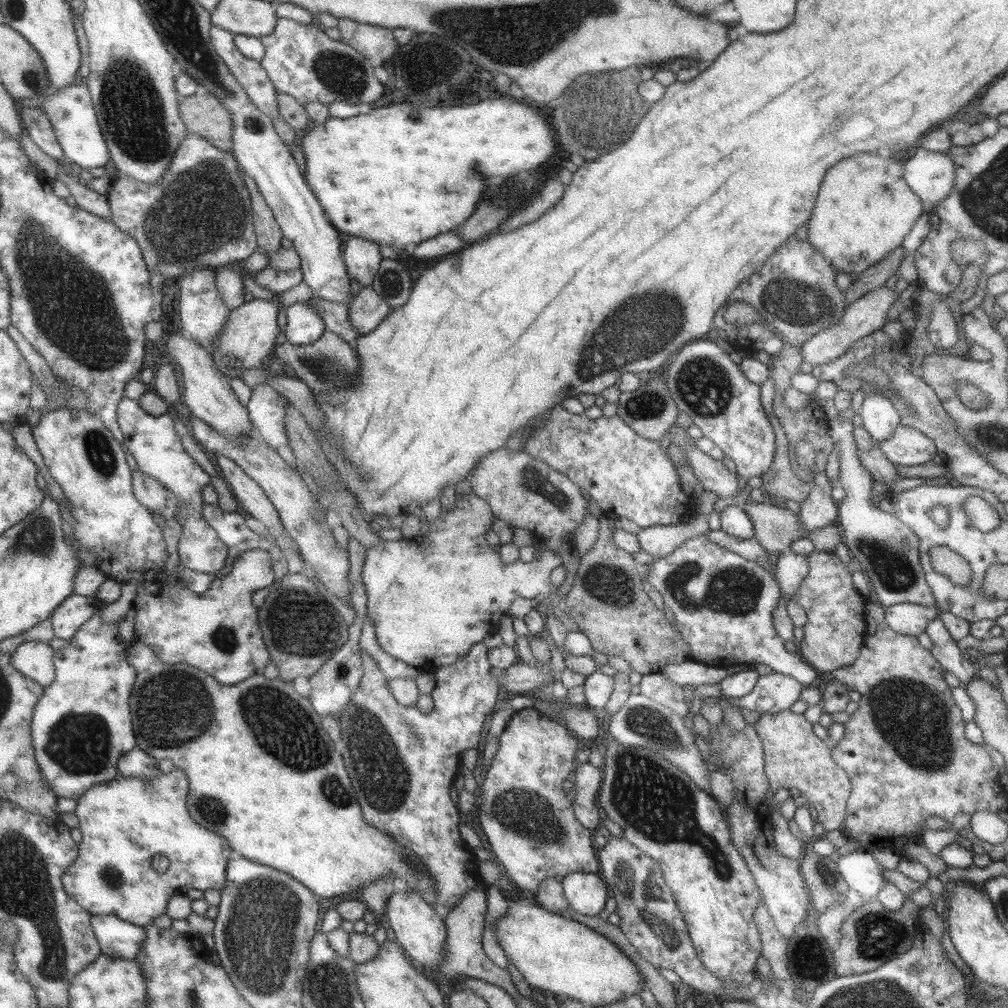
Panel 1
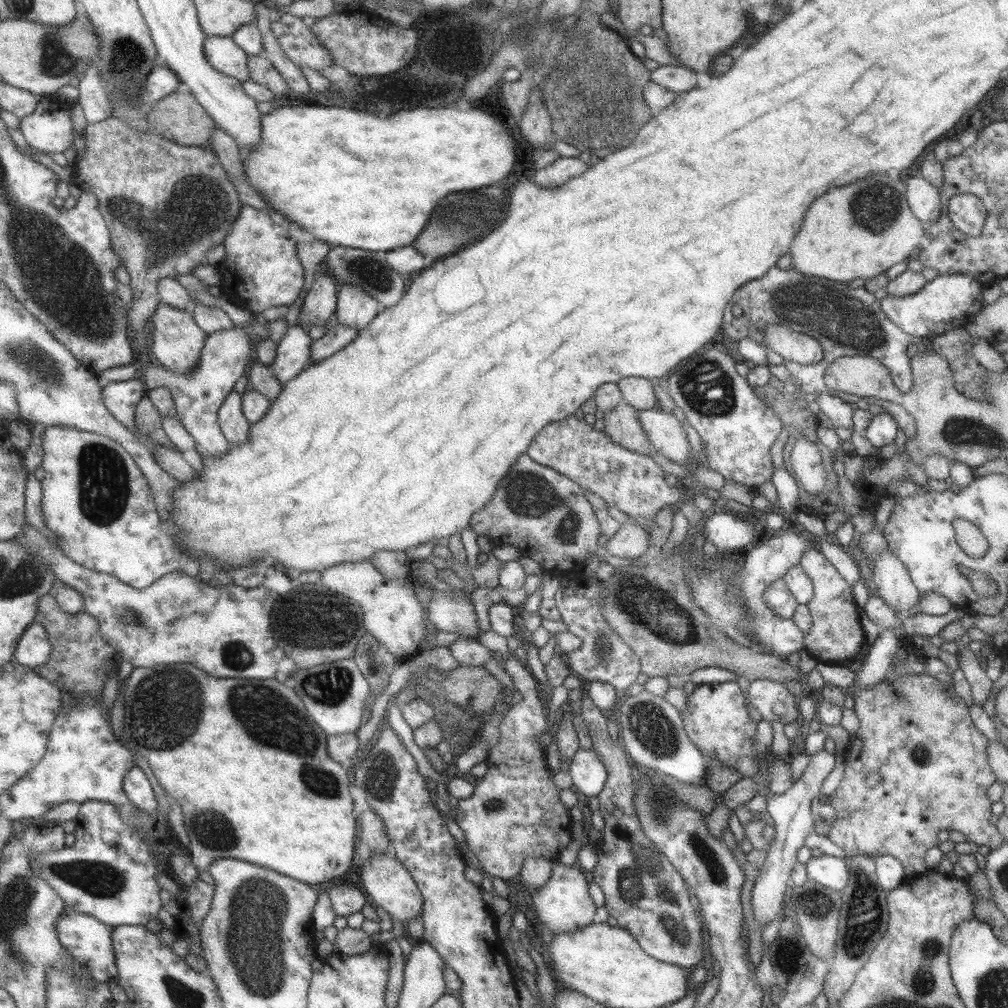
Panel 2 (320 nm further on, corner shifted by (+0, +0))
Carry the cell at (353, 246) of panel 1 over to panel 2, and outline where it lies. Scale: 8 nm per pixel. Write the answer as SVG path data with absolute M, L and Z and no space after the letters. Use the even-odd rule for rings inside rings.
M343 284L338 287L336 294L336 309L334 310L337 323L345 327L353 327L360 332L371 323L377 312L377 301L364 290Z

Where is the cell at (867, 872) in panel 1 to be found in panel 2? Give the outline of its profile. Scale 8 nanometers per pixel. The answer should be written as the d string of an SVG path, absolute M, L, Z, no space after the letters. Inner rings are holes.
M822 854L819 857L811 857L804 867L806 880L814 880L825 888L841 890L844 893L850 888L850 878L843 859Z

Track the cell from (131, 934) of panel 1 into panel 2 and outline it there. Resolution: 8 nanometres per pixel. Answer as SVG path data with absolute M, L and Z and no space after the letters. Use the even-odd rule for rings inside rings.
M67 907L59 917L56 929L60 940L63 942L63 947L67 949L67 953L72 954L79 964L85 965L97 982L115 982L118 976L118 966L114 937L112 936L114 927L105 924L94 916L89 916L88 914L77 912L74 908Z

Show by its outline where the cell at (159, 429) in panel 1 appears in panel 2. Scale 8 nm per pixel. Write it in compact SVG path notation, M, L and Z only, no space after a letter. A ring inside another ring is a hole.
M134 376L128 380L104 383L103 400L115 418L135 432L154 453L159 447L165 446L148 438L148 436L143 436L135 426L135 413L138 404L146 397L148 391L145 382L140 377Z

